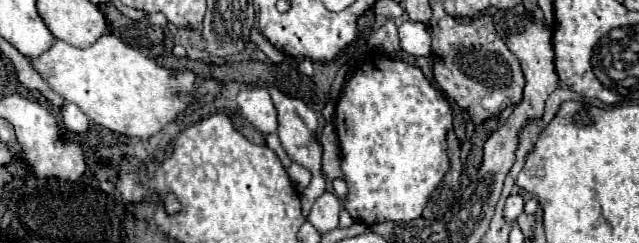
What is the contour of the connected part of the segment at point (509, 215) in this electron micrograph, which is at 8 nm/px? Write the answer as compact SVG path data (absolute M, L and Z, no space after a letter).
M512 194L508 196L506 200L506 206L504 206L504 220L510 224L510 222L516 222L516 218L522 214L522 208L524 208L524 200L520 194Z

